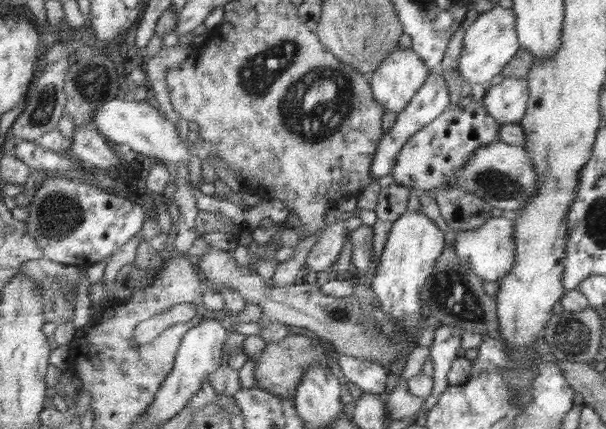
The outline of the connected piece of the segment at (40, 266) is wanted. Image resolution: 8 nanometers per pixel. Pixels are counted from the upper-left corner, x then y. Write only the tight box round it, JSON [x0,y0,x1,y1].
[21,258,81,325]

